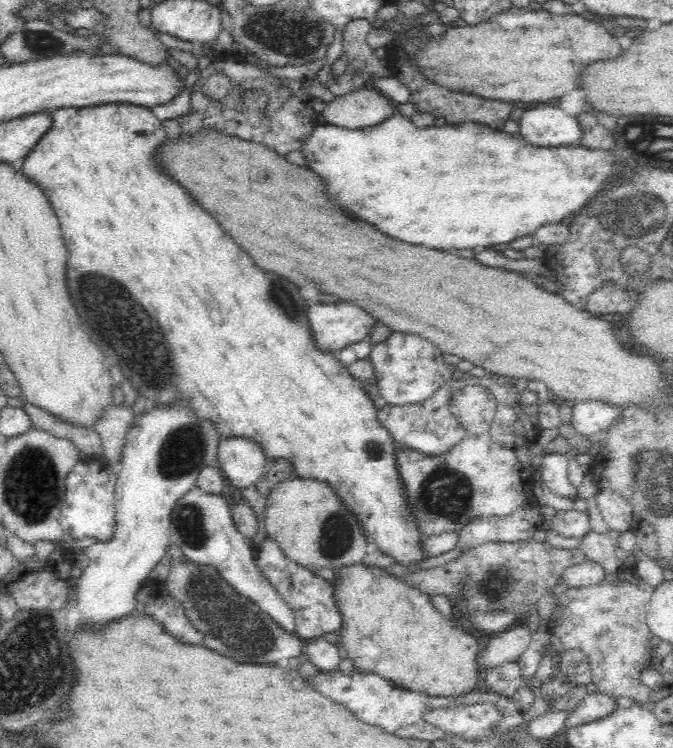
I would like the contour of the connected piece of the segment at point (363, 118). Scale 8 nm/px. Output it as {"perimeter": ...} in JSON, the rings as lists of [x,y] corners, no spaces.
{"perimeter":[[[366,84],[364,88],[352,88],[350,94],[336,96],[332,102],[328,102],[324,118],[326,124],[342,128],[366,128],[372,124],[380,124],[396,110],[398,106],[386,94]]]}

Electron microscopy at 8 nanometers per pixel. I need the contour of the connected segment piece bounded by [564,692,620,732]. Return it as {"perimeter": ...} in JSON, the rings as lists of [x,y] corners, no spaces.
{"perimeter":[[[594,692],[594,694],[588,694],[584,698],[584,702],[570,714],[570,718],[566,720],[564,728],[574,732],[580,726],[588,726],[588,724],[592,724],[596,720],[606,720],[608,716],[612,716],[618,710],[620,710],[618,702],[612,696]]]}

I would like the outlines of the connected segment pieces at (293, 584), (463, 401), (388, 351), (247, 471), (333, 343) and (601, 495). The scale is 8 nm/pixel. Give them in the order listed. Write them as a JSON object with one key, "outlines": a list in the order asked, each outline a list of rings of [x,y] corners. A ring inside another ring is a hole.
{"outlines":[[[[266,538],[262,542],[258,558],[260,558],[258,568],[266,574],[272,586],[278,590],[280,598],[292,610],[292,616],[296,622],[296,634],[300,638],[322,638],[322,634],[336,632],[342,628],[344,614],[340,612],[340,602],[336,598],[336,586],[330,580],[324,580],[312,574],[308,568],[284,558],[282,550],[278,548],[278,542],[274,542],[272,538]]],[[[472,382],[460,384],[460,388],[454,390],[454,394],[452,394],[450,412],[462,424],[462,428],[466,430],[466,436],[460,442],[456,442],[448,452],[444,452],[440,456],[426,456],[416,450],[398,448],[400,476],[404,478],[404,484],[408,486],[408,496],[412,498],[412,504],[420,516],[418,518],[420,530],[424,530],[424,534],[428,534],[428,538],[460,532],[476,516],[506,516],[512,510],[520,508],[520,504],[528,502],[526,492],[524,492],[524,482],[528,482],[528,476],[526,476],[528,470],[522,468],[514,450],[508,450],[506,446],[498,444],[492,438],[492,424],[494,424],[494,416],[498,412],[498,402],[496,402],[494,394],[490,392],[490,388],[488,386],[472,386]]],[[[396,332],[386,342],[372,346],[368,358],[376,368],[374,376],[378,380],[378,392],[388,406],[406,406],[430,400],[452,378],[456,370],[456,366],[446,364],[444,352],[436,344],[424,340],[418,334]]],[[[220,440],[216,468],[234,488],[248,488],[266,474],[264,452],[252,440]]],[[[344,300],[308,306],[308,318],[312,320],[318,344],[336,352],[350,344],[366,342],[368,336],[380,326],[380,320],[376,320],[362,306]]],[[[598,490],[598,494],[594,496],[600,508],[600,514],[604,518],[604,522],[610,526],[610,530],[616,532],[626,532],[626,530],[634,530],[636,524],[636,516],[632,512],[632,504],[622,498],[618,492],[612,490]]]]}

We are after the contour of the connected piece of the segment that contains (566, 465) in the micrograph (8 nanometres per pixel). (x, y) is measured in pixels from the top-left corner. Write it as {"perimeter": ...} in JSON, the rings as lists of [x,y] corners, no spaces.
{"perimeter":[[[564,450],[546,454],[542,458],[542,468],[538,474],[538,480],[542,480],[554,494],[560,494],[564,498],[578,498],[576,488],[568,480],[570,474],[570,460]]]}

